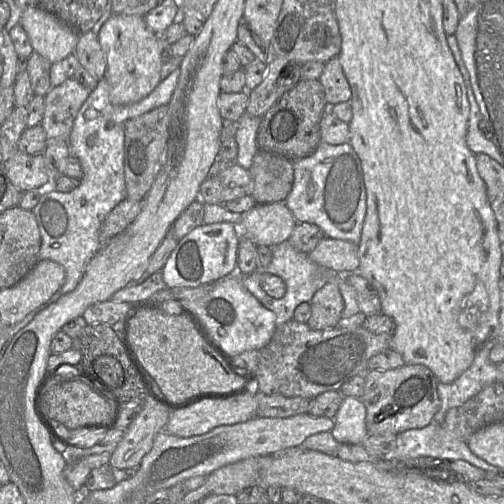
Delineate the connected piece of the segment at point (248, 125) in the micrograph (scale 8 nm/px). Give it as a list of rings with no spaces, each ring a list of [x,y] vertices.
[[[245,112],[237,121],[235,139],[238,145],[238,153],[235,163],[248,170],[253,158],[258,151],[257,133],[262,117]]]

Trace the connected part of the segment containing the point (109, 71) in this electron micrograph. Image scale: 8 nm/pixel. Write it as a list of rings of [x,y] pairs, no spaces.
[[[113,14],[98,32],[98,41],[106,57],[104,78],[109,86],[112,105],[129,105],[149,95],[162,81],[163,53],[156,35],[147,27],[144,17]]]

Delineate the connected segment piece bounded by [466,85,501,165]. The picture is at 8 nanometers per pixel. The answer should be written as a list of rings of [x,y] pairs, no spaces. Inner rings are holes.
[[[466,85],[467,98],[470,106],[470,113],[467,125],[466,143],[473,154],[485,154],[497,161],[501,165],[501,153],[491,140],[485,138],[479,129],[478,123],[482,115],[476,102],[472,85]]]

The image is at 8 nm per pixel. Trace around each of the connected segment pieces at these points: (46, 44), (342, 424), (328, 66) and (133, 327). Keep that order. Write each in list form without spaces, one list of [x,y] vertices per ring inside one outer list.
[[[31,6],[22,11],[19,22],[33,50],[51,63],[75,53],[79,34],[54,14]]]
[[[343,397],[331,431],[334,439],[341,444],[358,445],[369,436],[366,427],[366,407],[361,400]]]
[[[337,57],[325,63],[319,81],[330,106],[351,100],[352,91]]]
[[[150,309],[141,310],[129,323],[128,339],[138,361],[147,372],[154,391],[157,394],[162,393],[171,401],[180,402],[205,391],[237,392],[248,382],[245,372],[240,371],[239,375],[231,370],[225,361],[206,345],[193,323],[185,316],[168,315]]]

